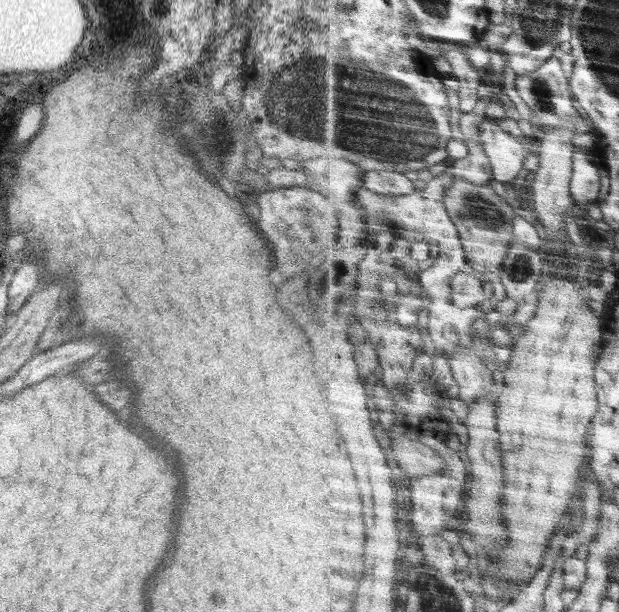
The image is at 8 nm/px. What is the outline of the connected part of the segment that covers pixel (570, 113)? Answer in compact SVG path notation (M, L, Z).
M552 57L537 71L521 75L517 79L517 89L519 89L519 95L525 97L525 102L532 110L533 117L539 129L561 127L561 125L565 125L565 123L571 121L574 125L577 125L576 131L581 133L581 135L589 132L589 125L587 125L586 119L577 111L575 103L573 103L572 87L565 71L563 71L561 59Z

